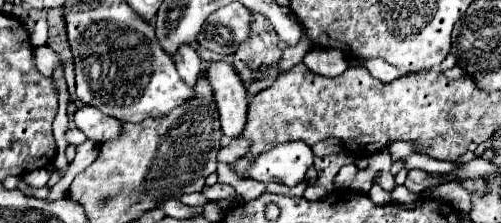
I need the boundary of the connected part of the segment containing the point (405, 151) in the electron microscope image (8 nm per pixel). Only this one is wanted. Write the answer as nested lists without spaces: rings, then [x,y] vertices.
[[[408,141],[393,142],[388,146],[393,162],[398,159],[404,159],[411,153],[414,153],[414,145]]]

